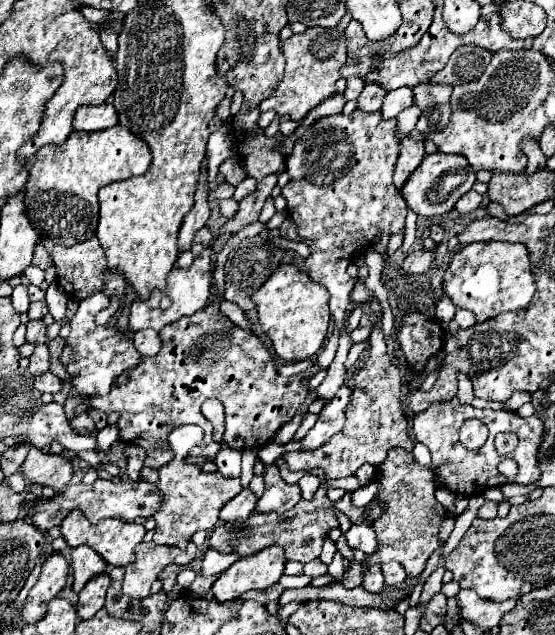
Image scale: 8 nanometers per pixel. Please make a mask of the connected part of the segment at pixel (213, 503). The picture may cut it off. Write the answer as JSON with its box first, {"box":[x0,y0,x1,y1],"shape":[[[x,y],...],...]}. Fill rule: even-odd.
{"box":[153,458,243,548],"shape":[[[173,458],[169,464],[159,468],[157,486],[165,502],[161,504],[159,512],[153,516],[157,522],[153,542],[177,546],[177,548],[187,548],[195,532],[213,530],[219,520],[219,510],[243,490],[239,478],[223,478],[219,476],[219,472],[207,474],[201,470],[201,466],[191,466],[185,460],[177,460],[177,458]]]}

